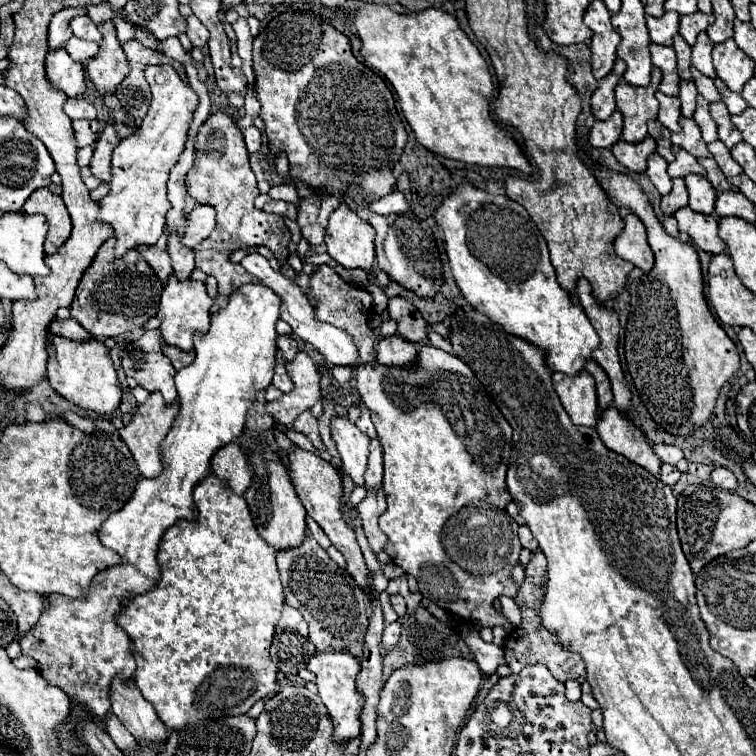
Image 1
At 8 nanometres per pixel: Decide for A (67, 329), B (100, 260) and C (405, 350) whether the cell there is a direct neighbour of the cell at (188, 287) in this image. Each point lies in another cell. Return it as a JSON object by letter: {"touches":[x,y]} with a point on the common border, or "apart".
{"A":"apart","B":{"touches":[159,300]},"C":"apart"}

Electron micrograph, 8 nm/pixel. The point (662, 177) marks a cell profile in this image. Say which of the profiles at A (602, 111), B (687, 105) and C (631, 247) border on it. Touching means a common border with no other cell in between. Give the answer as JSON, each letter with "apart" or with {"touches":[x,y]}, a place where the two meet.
{"A":"apart","B":"apart","C":"apart"}

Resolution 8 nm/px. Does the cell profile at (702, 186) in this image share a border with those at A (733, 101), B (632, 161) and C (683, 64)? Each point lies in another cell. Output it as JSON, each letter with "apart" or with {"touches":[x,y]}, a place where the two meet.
{"A":"apart","B":"apart","C":"apart"}

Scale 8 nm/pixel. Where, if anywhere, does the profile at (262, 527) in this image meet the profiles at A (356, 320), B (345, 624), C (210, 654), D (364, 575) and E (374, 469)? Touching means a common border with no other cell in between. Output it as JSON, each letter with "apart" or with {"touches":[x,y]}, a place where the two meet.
{"A":"apart","B":{"touches":[293,547]},"C":{"touches":[254,526]},"D":{"touches":[296,492]},"E":"apart"}

